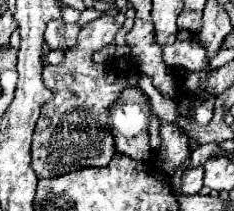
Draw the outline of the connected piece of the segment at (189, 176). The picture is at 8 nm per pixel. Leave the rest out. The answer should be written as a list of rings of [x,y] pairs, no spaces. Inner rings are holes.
[[[189,168],[183,174],[183,192],[189,194],[197,194],[203,188],[203,168]]]

